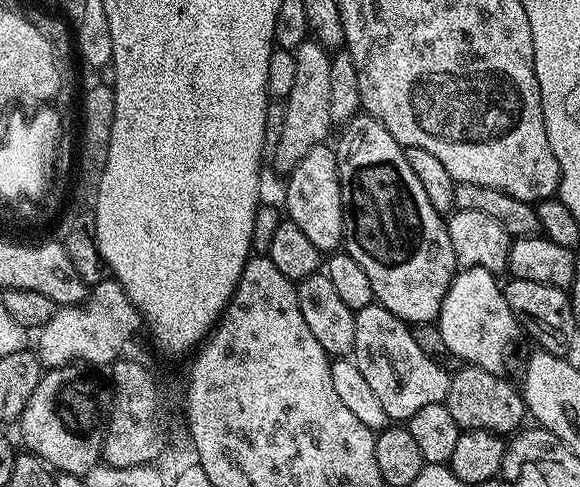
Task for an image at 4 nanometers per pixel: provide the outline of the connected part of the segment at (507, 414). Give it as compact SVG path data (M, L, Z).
M466 364L461 368L463 370L453 371L450 390L444 401L455 424L467 431L489 430L491 434L499 436L517 431L523 425L522 417L525 419L528 414L526 400L522 397L519 387L515 383L513 386L512 383L505 382L505 377L482 370L479 366Z

